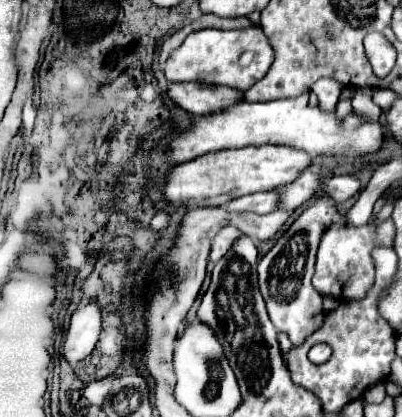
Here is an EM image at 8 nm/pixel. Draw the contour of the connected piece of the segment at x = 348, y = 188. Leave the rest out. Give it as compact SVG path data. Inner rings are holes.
M334 176L326 182L326 192L330 198L334 198L334 202L346 202L352 196L356 196L360 190L364 188L364 184L356 178L356 176Z

